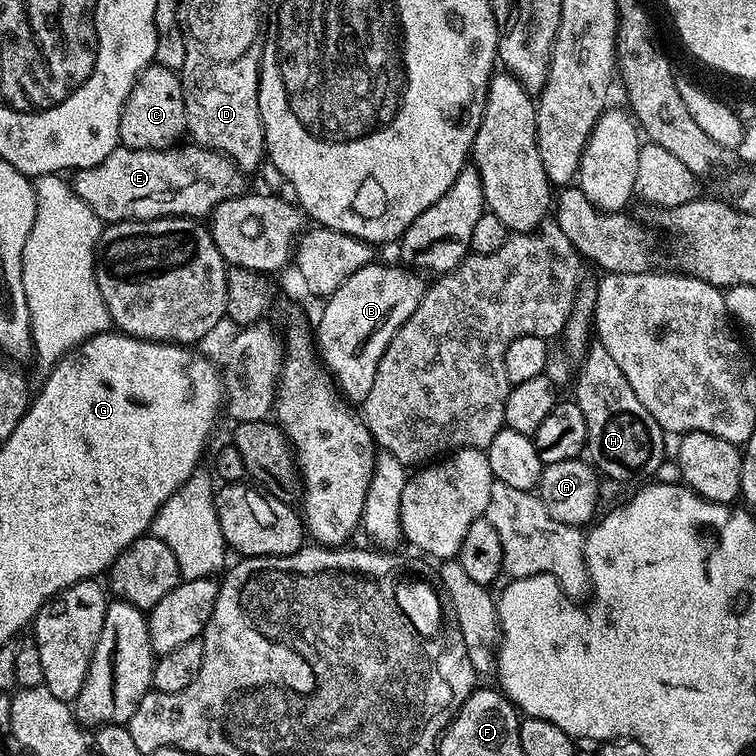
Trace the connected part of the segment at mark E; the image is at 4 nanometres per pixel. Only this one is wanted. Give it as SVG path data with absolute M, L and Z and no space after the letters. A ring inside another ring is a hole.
M118 146L101 164L79 169L70 180L71 191L82 198L101 222L159 220L162 216L204 218L230 198L245 191L245 173L229 156L213 148L159 148L134 150Z

